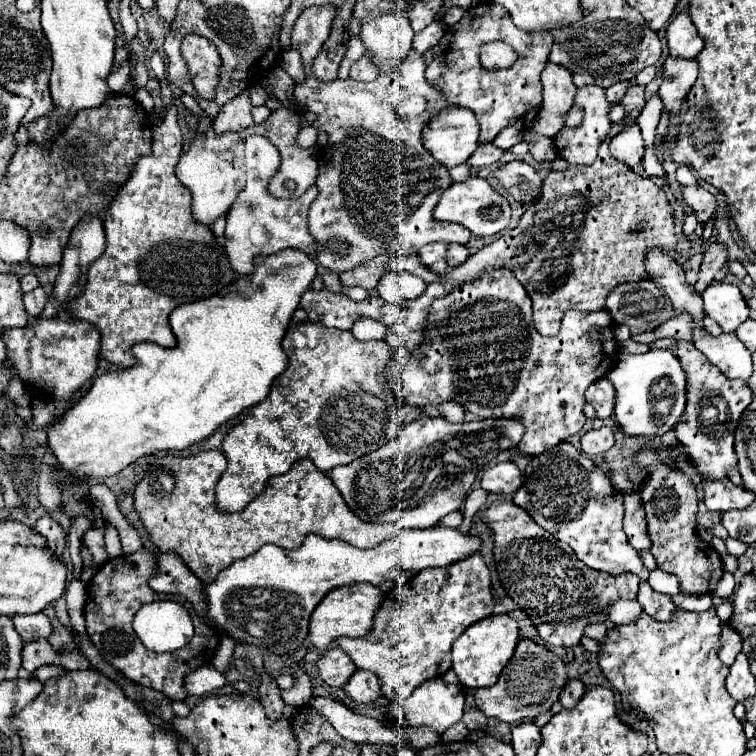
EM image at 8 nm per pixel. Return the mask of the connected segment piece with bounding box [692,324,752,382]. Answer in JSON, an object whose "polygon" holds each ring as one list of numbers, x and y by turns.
{"polygon":[[696,324,692,326,692,332,694,332,694,340,692,340,694,346,702,354,706,354,706,358,714,366,718,366,728,378,740,378,748,382,752,374,750,352,746,350,746,346,738,340,734,332,712,336,706,330,698,328]]}

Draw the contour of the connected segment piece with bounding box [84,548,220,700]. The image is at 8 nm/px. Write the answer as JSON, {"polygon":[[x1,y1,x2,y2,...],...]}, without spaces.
{"polygon":[[140,548,134,554,122,554,118,558,108,560,106,564,102,564,88,584,88,602,86,602,86,608,84,608,86,630,88,630,90,640,98,648,100,656,112,668,116,668,120,674,134,680,136,684,142,684,142,686,154,688,158,692,164,692,172,700,184,700,188,696,186,690,184,690,184,676,188,672,196,670,198,666,204,666,204,664,212,662,212,658,216,654,216,648,218,648,218,642,220,642,218,632,214,628,210,628,196,614,194,606,186,598,182,598,182,604,192,614,192,620,194,620,194,626,196,626,194,638,184,648,174,650,174,652,156,654,156,652,150,652,148,648,144,648,144,644,138,640,138,636,132,628,132,618,142,604,164,598,162,594,154,592,148,586,148,578,152,574,154,574,154,558,146,548]]}

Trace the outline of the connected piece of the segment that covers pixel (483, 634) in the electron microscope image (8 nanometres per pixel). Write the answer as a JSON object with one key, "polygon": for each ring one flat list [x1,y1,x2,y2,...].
{"polygon":[[492,614,478,620,452,644,452,670,466,688,488,688,492,686,508,660,512,658,518,644,518,622,510,614]]}

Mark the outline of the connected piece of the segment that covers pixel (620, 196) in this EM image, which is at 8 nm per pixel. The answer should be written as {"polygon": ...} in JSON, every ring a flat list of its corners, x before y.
{"polygon":[[638,108,625,115,621,123,612,125,592,166,570,166,564,174,550,172,542,184,542,194,526,206,518,226,482,246,464,264,448,268,446,274,436,274,420,262,418,254,376,256,362,262,358,268,342,272,340,282,344,286,374,290,384,272,406,270,430,284,474,280,480,270,488,266,508,268,528,290,532,298,534,326,542,336,556,336,568,310,602,310,608,294,618,284,648,278,644,260,650,250,660,250,674,258,678,246,674,208,664,188,660,188,652,178,644,178,624,164,618,164,618,160,610,156,610,140,635,123,641,111]]}

